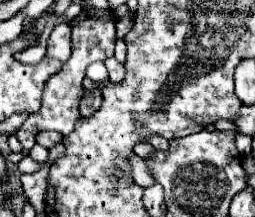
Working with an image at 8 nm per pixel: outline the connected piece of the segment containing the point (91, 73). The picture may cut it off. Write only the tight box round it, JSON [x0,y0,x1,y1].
[86,62,108,81]

